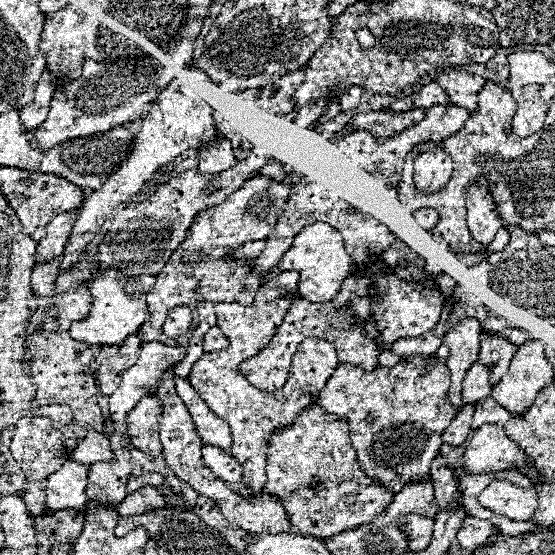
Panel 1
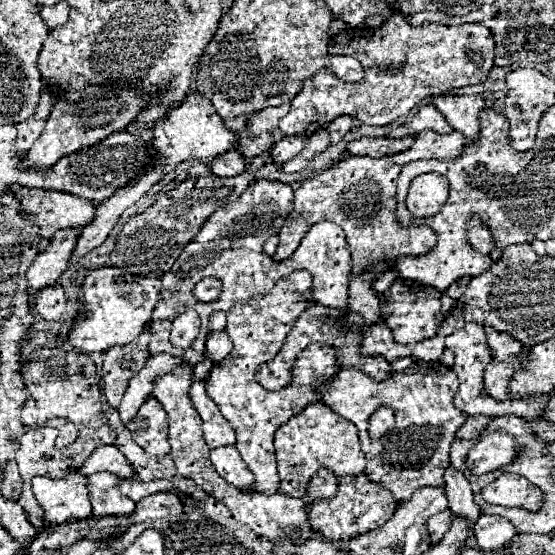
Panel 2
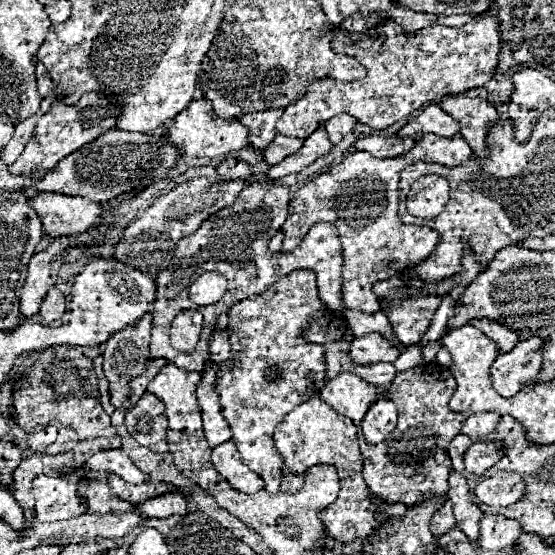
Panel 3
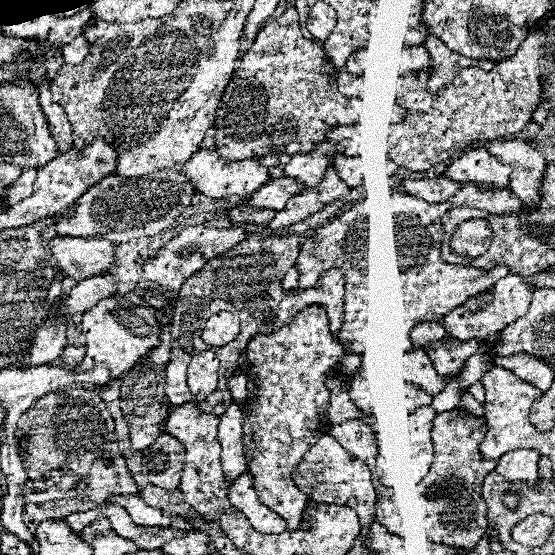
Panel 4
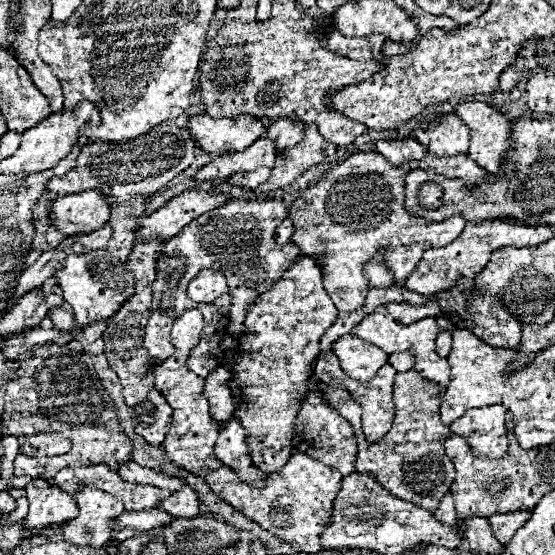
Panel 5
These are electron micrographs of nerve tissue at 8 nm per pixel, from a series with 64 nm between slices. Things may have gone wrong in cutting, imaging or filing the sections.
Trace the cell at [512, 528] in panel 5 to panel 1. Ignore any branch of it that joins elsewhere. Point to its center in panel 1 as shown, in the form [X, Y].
[475, 533]

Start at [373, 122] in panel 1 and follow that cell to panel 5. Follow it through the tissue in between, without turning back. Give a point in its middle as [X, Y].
[398, 152]

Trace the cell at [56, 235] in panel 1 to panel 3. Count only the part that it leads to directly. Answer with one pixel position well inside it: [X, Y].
[43, 270]

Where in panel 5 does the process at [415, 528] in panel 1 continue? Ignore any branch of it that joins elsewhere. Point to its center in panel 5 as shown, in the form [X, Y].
[446, 514]

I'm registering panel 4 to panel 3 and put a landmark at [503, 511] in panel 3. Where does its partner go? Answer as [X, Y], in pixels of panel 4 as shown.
[539, 553]

